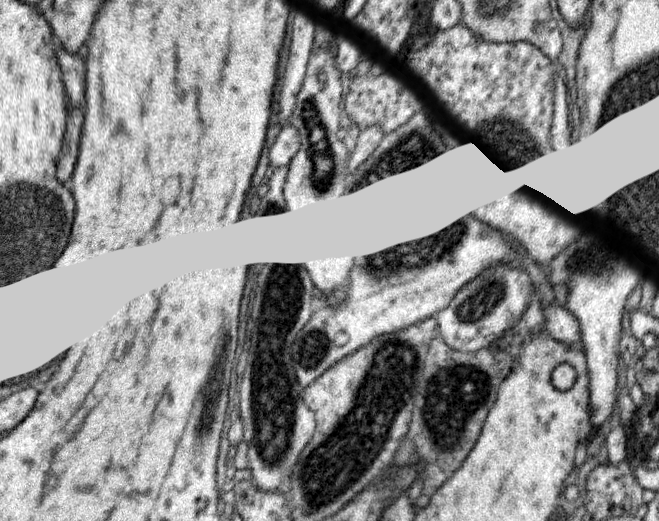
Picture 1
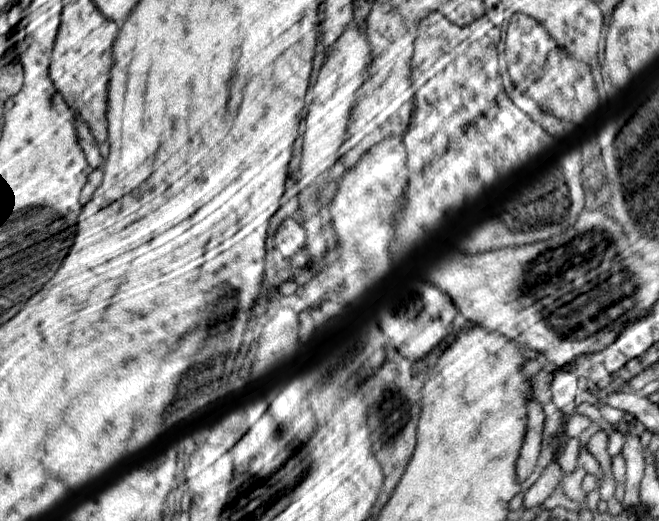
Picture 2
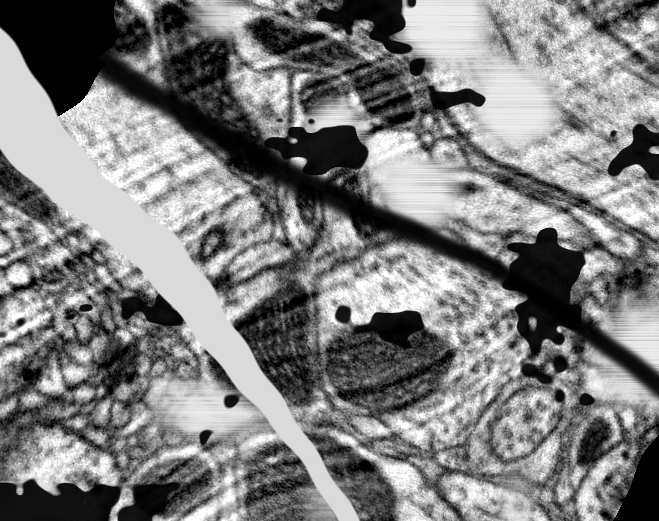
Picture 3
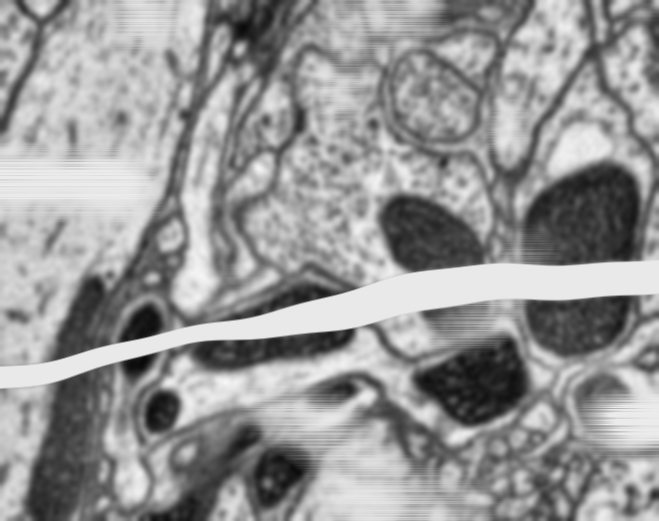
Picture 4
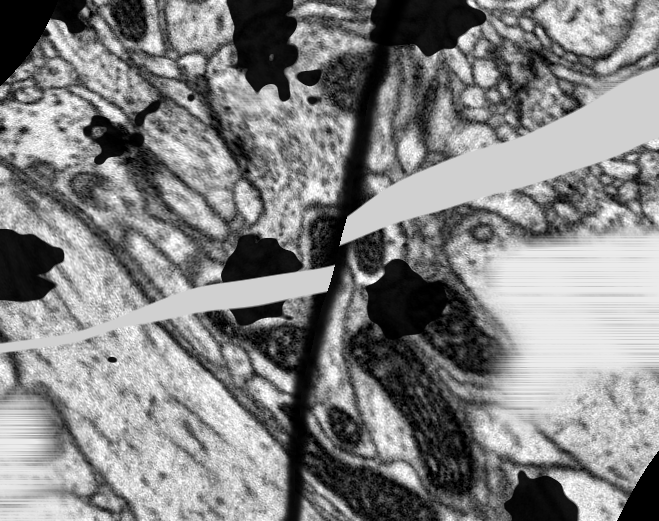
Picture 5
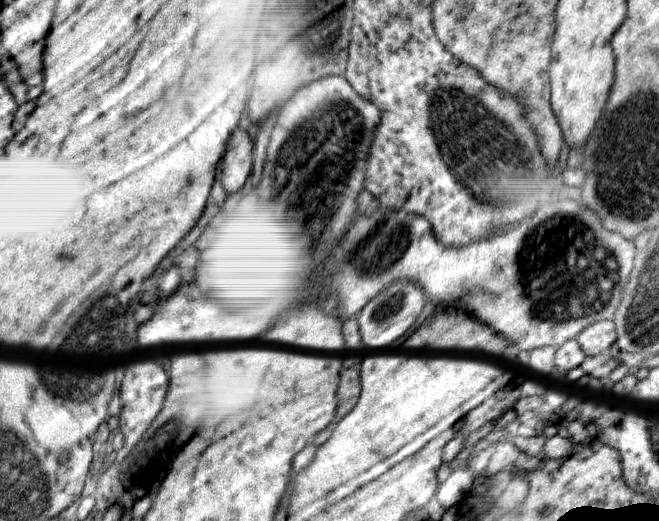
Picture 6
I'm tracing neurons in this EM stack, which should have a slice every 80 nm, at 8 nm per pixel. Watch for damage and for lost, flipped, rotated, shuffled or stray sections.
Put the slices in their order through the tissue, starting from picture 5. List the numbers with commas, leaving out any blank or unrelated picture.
5, 1, 3, 4, 2, 6

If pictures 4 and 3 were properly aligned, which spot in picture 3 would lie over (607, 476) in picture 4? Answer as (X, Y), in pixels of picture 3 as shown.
(96, 474)

